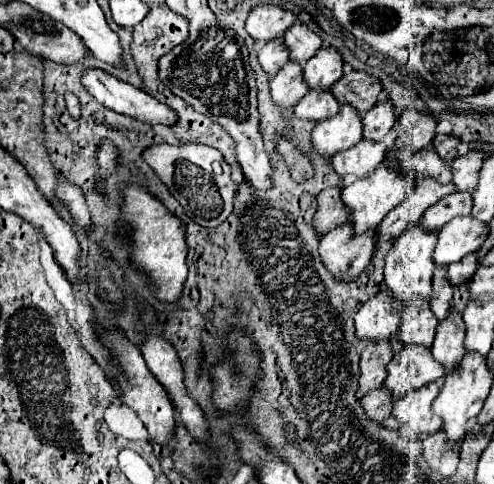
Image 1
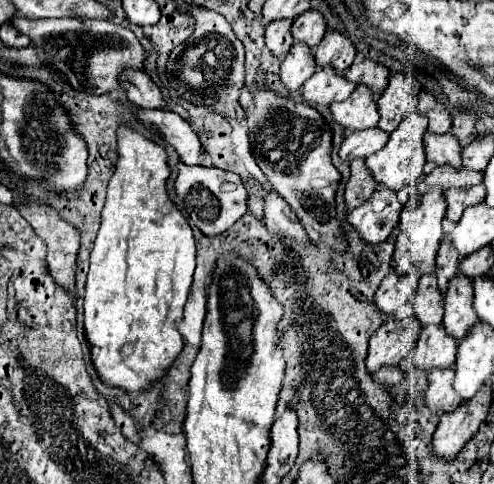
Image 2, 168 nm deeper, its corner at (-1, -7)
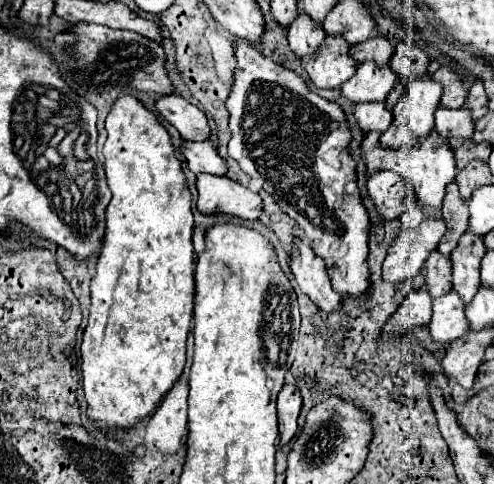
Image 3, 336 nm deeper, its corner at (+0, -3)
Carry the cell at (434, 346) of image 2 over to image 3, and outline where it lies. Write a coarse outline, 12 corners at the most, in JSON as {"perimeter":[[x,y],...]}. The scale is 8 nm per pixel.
{"perimeter":[[456,292],[432,302],[430,336],[446,346],[468,332]]}

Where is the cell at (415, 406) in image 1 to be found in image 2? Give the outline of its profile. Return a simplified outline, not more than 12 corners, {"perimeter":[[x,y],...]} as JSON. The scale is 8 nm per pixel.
{"perimeter":[[455,366],[431,368],[427,408],[451,412],[461,404],[453,390]]}

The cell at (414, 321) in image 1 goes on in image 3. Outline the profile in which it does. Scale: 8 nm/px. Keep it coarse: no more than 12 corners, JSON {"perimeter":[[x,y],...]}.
{"perimeter":[[434,250],[424,264],[426,290],[440,298],[452,290],[452,264]]}

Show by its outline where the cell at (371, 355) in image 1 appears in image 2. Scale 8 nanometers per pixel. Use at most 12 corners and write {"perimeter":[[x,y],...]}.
{"perimeter":[[417,316],[389,318],[371,334],[367,370],[397,366],[415,348]]}

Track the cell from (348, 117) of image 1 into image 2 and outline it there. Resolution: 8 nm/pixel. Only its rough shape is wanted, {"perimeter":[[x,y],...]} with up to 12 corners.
{"perimeter":[[367,86],[331,104],[347,130],[377,126],[377,96]]}

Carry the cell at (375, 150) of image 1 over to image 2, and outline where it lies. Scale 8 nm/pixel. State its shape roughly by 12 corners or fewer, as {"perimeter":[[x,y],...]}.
{"perimeter":[[379,126],[345,136],[339,156],[347,162],[381,150],[389,132]]}

